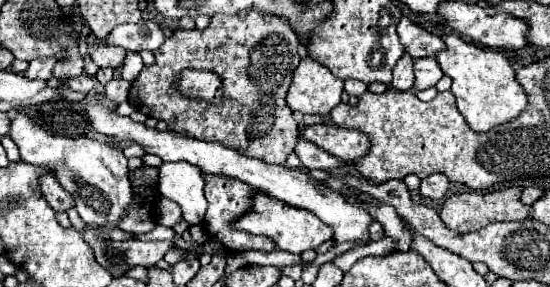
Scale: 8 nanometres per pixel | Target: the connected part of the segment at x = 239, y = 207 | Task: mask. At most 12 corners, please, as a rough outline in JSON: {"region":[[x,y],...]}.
{"region":[[206,177],[204,229],[230,253],[276,251],[266,237],[232,229],[250,211],[252,189]]}

